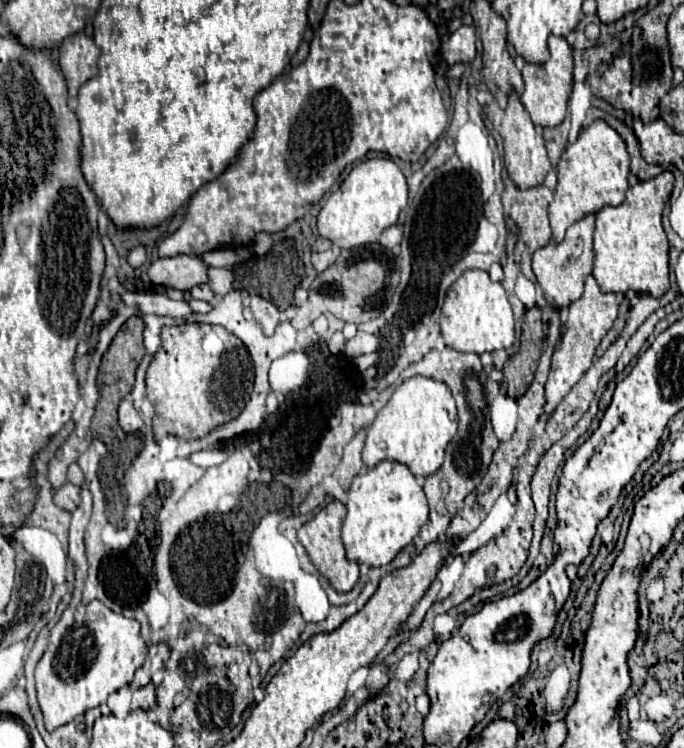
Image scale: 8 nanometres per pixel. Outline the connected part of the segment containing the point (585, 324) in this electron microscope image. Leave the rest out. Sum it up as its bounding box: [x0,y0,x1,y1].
[544,275,618,413]

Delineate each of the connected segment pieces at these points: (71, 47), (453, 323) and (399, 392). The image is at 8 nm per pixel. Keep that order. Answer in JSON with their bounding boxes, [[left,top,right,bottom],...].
[[60,33,100,97],[440,271,514,353],[362,377,458,477]]

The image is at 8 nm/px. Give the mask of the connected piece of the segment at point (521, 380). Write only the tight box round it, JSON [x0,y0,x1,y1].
[502,307,544,399]

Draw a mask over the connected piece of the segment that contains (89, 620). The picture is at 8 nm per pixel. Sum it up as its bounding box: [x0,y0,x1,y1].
[36,487,148,731]

